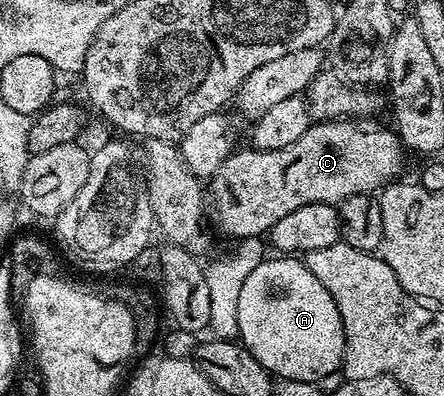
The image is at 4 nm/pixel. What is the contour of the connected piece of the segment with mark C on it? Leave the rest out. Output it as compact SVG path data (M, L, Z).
M330 119L327 121L313 122L307 129L306 133L302 133L302 137L298 137L298 141L294 141L294 145L286 145L286 149L270 149L269 151L258 151L255 149L247 149L248 151L233 150L232 154L226 157L226 161L222 161L222 165L218 165L218 169L212 174L210 180L210 219L216 222L216 227L224 235L229 235L233 241L241 241L244 238L263 236L265 233L271 232L274 225L278 225L278 221L282 221L282 217L286 217L286 213L294 213L294 209L302 209L302 205L310 205L311 203L330 203L338 205L346 197L351 195L371 195L379 192L388 186L389 183L397 182L401 178L400 170L404 167L404 155L406 156L406 148L400 141L400 136L395 130L388 131L363 131L362 128L356 127L355 122L345 121L343 119Z

